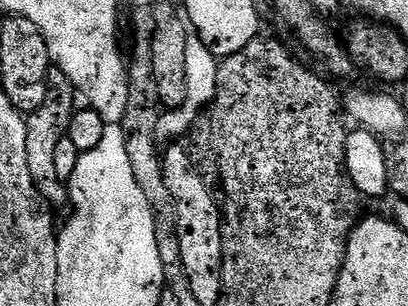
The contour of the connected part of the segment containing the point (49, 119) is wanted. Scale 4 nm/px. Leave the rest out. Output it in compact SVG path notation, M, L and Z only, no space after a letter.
M56 67L50 68L47 79L47 96L44 97L39 111L27 117L27 171L31 171L31 179L39 191L42 201L54 210L69 205L69 191L66 182L59 179L55 171L55 151L59 147L59 139L67 136L71 127L71 119L75 112L75 90L71 79Z

